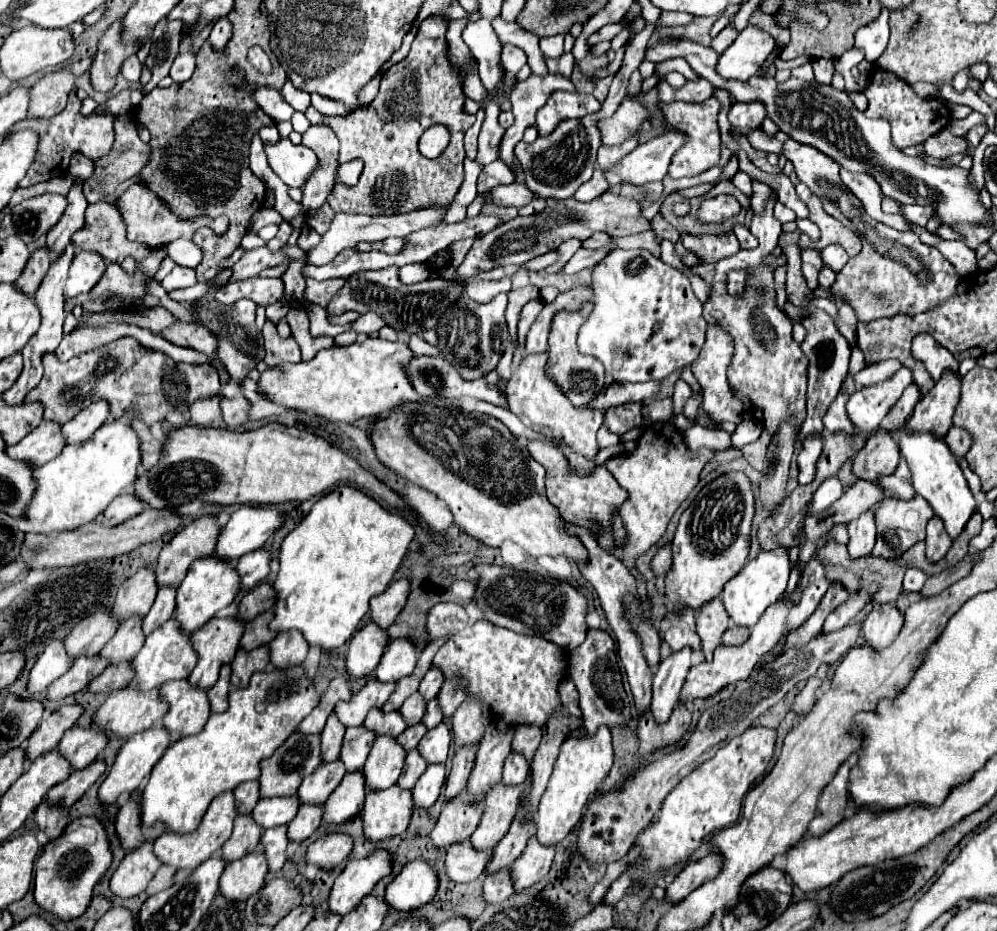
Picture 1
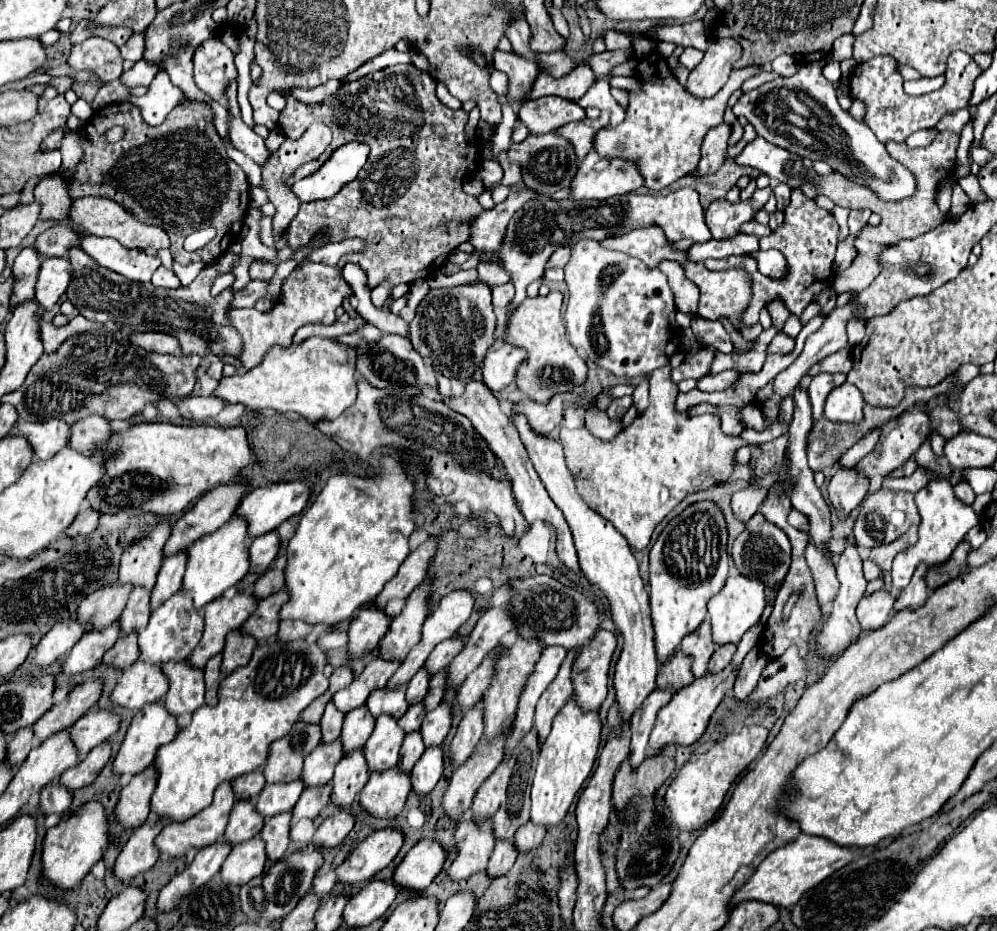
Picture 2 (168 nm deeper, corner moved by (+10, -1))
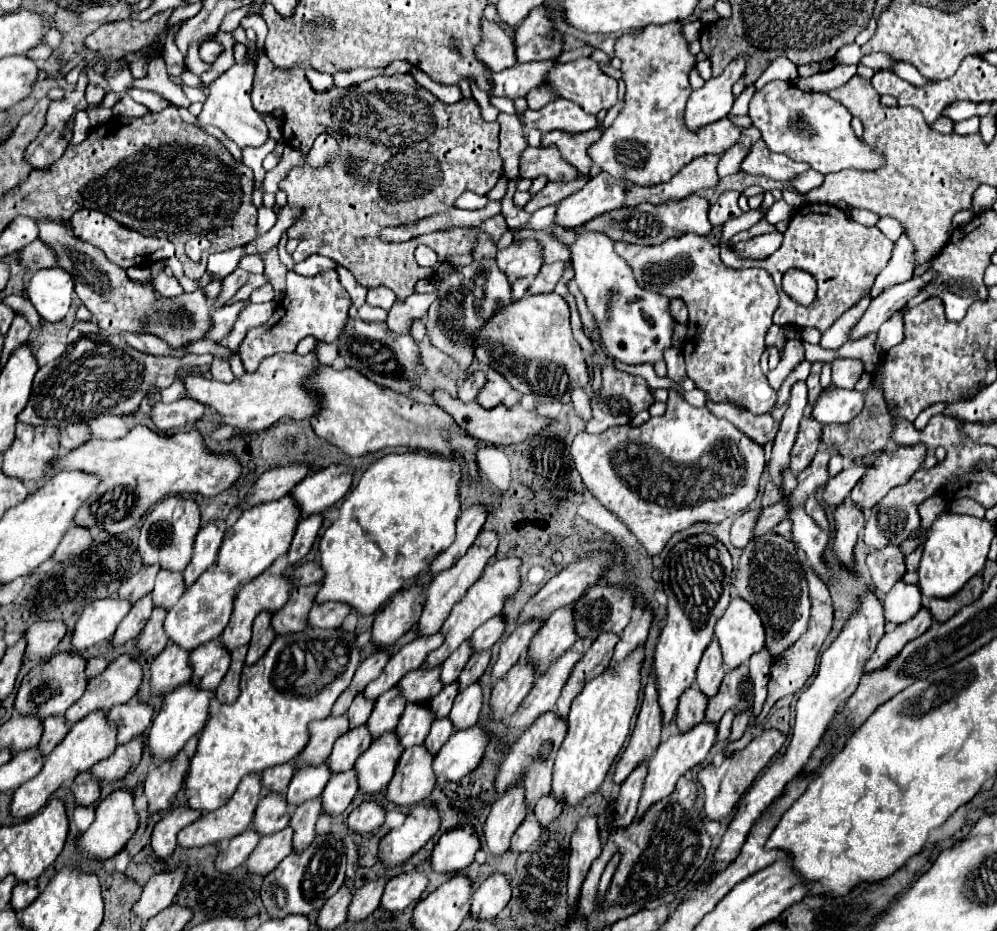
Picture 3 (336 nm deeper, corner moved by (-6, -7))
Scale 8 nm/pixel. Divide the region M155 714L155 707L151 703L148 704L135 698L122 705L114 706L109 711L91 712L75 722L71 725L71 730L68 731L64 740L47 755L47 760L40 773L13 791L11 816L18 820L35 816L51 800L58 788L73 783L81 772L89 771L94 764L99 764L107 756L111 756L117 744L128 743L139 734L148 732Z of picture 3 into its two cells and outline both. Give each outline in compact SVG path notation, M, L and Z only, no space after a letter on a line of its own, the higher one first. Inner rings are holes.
M138 698L107 711L108 719L117 727L118 744L128 743L139 734L148 732L155 714L151 703L139 701Z
M107 711L91 712L88 716L75 722L74 725L71 725L71 730L68 731L64 740L47 755L47 760L40 773L13 791L10 806L11 816L18 820L35 816L51 800L58 788L73 783L81 772L89 771L94 764L99 764L101 760L111 756L117 744L117 727L108 719Z

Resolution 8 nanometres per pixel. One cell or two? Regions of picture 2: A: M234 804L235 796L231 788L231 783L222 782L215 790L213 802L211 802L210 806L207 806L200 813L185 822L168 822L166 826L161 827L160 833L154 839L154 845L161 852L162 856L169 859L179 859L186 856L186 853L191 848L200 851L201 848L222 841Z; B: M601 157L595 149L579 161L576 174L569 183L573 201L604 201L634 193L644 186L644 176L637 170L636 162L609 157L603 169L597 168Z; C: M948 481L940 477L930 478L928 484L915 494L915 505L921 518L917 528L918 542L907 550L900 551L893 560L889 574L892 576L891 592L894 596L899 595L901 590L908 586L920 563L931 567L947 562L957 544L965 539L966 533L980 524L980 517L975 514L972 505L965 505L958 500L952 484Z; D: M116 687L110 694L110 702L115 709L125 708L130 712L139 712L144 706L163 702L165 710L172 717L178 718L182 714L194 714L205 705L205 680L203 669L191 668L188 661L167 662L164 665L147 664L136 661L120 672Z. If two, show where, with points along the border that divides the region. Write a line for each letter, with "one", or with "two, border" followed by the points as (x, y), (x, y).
A: one
B: one
C: one
D: two, border (161, 665), (160, 669), (168, 685), (162, 701)

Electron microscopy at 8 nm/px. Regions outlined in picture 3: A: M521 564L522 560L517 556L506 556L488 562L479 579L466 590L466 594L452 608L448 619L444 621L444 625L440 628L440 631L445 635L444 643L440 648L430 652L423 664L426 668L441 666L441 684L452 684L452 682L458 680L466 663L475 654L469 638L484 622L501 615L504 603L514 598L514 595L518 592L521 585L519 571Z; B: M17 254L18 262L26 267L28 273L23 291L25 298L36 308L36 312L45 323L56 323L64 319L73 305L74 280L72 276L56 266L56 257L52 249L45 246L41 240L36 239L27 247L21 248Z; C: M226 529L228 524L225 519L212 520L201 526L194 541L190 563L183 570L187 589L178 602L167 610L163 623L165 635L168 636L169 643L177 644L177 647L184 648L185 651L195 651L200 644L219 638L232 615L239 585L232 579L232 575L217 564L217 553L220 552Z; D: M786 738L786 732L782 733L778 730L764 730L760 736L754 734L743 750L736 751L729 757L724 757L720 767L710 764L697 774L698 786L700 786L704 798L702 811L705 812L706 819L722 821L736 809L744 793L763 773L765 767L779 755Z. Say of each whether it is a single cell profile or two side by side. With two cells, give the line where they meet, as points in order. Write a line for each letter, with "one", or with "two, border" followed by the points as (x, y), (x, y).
A: two, border (469, 639), (466, 639), (441, 665)
B: two, border (55, 266), (44, 267), (28, 274)
C: two, border (216, 563), (208, 567), (187, 587)
D: one

